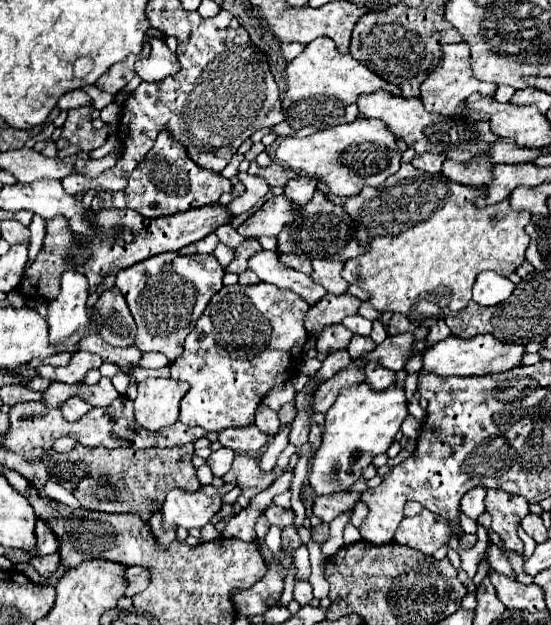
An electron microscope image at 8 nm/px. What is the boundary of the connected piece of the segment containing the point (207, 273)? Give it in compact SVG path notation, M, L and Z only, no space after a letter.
M177 252L159 254L153 258L147 258L145 262L137 262L135 266L129 266L125 270L119 270L117 272L117 288L125 296L129 308L131 308L131 314L137 322L137 328L139 328L135 346L141 352L161 352L169 358L169 362L173 362L177 358L177 354L183 352L185 336L193 330L195 322L203 314L209 300L223 288L223 284L221 284L223 274L225 274L225 270L221 268L221 264L217 262L217 258L213 254L181 256Z

